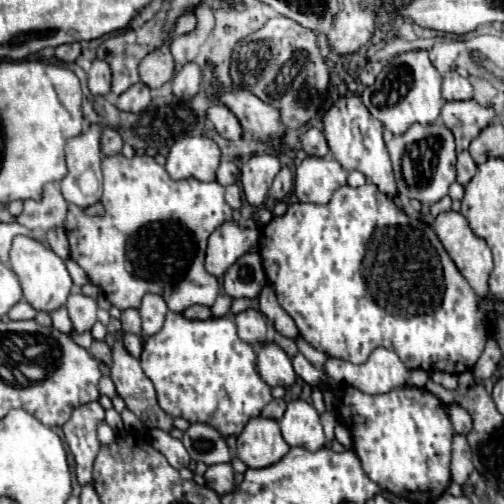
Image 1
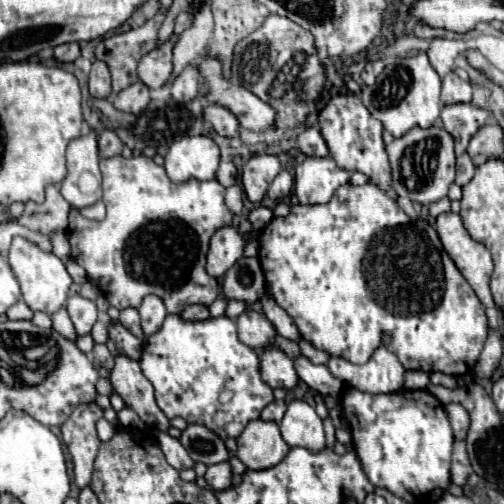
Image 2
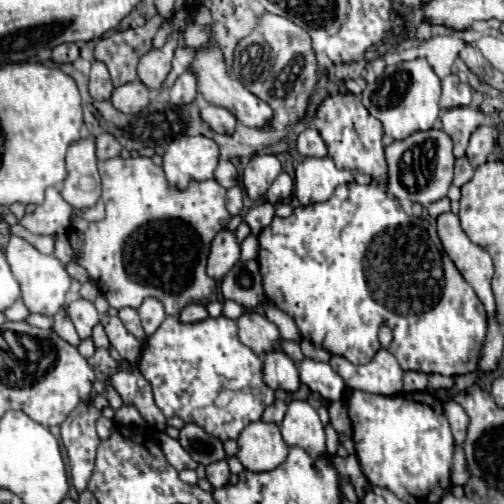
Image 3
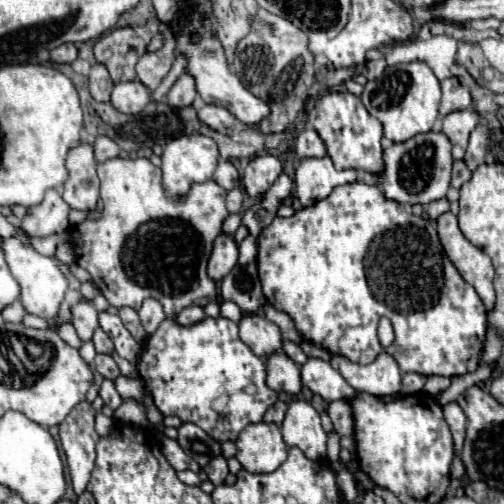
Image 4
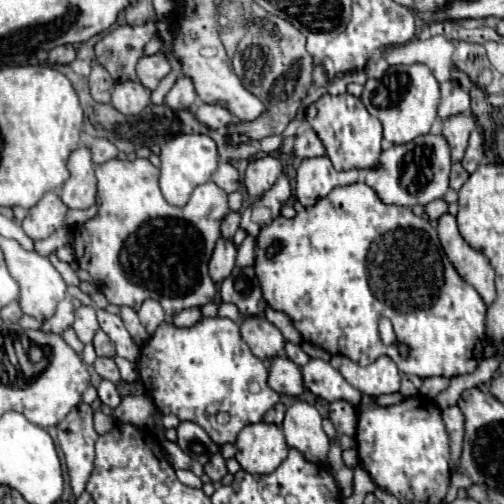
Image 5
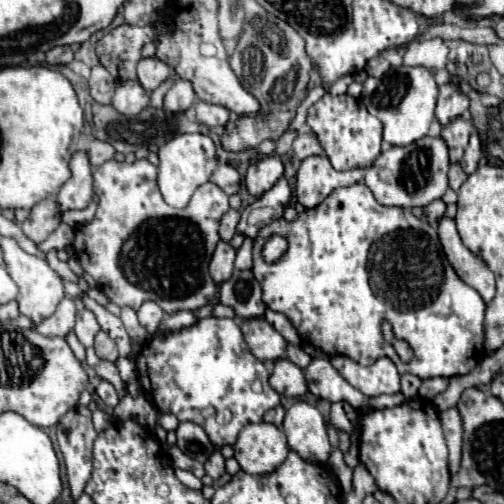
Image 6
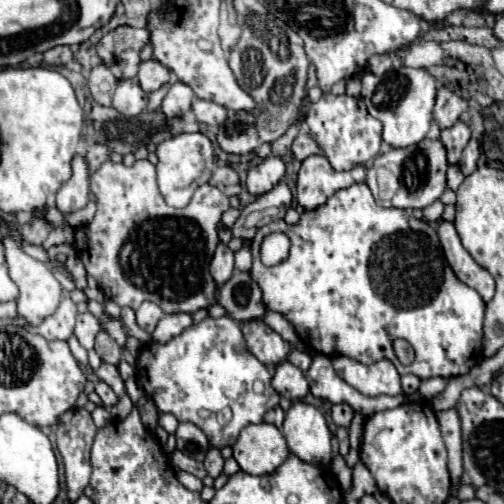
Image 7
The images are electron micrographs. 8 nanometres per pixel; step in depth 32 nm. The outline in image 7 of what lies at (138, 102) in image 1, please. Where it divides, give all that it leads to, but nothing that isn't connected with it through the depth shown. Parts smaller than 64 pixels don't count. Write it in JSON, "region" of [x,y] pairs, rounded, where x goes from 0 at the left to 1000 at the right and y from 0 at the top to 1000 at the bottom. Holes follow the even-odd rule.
{"region":[[[238,159],[222,194],[222,210],[246,230],[274,230],[294,206],[294,187],[278,175],[274,159]]]}

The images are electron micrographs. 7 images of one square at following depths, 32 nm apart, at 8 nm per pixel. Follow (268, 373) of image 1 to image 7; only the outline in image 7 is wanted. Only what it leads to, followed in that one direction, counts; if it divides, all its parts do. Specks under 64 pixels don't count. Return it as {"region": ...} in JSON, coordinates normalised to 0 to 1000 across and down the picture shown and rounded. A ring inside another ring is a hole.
{"region":[[[563,714],[563,722],[548,722],[540,746],[540,770],[571,794],[595,794],[615,778],[603,738],[583,722],[575,722],[571,714]]]}

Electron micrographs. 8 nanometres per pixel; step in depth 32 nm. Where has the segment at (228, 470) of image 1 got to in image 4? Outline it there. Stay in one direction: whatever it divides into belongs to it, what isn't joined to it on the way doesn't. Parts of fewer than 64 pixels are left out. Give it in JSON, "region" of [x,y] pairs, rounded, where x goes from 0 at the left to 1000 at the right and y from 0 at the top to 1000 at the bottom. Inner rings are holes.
{"region":[[[425,909],[409,929],[409,940],[413,940],[413,952],[425,960],[425,964],[437,964],[444,960],[448,944],[452,944],[452,921],[448,921],[448,909]]]}

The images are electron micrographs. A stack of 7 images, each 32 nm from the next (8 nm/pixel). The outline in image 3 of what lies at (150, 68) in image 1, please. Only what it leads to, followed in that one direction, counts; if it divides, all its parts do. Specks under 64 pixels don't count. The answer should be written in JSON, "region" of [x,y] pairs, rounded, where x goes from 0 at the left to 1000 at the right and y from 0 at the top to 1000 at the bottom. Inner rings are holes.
{"region":[[[345,63],[333,71],[329,87],[321,95],[306,95],[294,107],[286,107],[274,123],[274,155],[302,179],[313,179],[321,171],[321,163],[329,159],[337,135],[341,135],[341,111],[345,111],[345,95],[353,91],[357,67]]]}

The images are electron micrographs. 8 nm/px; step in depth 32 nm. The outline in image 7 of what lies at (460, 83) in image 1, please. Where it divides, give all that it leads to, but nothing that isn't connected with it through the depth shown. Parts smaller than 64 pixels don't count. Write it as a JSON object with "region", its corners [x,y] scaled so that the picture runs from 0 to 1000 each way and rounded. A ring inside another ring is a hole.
{"region":[[[877,171],[869,179],[865,210],[861,210],[861,238],[873,254],[897,250],[913,226],[929,218],[929,198],[901,183],[901,171]]]}

